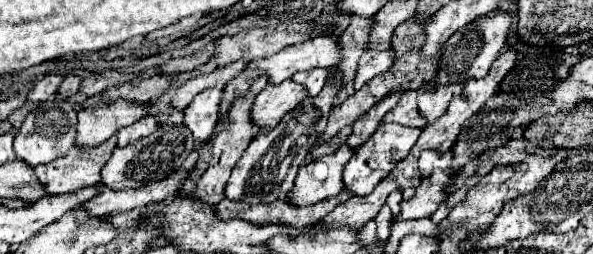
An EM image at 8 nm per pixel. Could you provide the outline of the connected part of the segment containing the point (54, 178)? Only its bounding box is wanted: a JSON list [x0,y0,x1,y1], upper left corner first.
[34,138,116,194]

